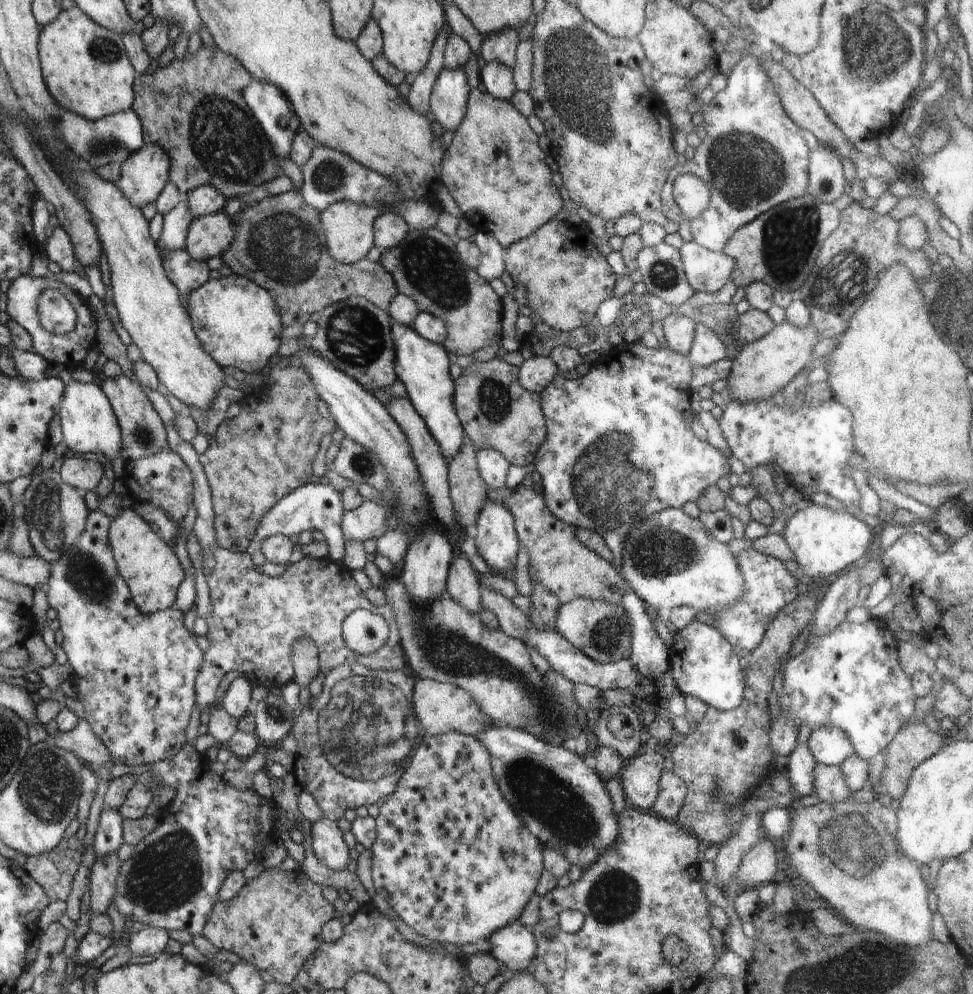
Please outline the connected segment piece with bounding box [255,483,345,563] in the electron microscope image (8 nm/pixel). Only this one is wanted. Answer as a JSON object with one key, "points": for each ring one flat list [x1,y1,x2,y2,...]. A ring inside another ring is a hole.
{"points":[[309,484,296,488,290,495,284,496,274,508,263,518,258,538,283,535,296,539,305,530,318,530,326,538,329,547,329,558,336,563,343,563,345,558,345,538,341,530,342,516,344,515,342,492,332,488,331,484]]}

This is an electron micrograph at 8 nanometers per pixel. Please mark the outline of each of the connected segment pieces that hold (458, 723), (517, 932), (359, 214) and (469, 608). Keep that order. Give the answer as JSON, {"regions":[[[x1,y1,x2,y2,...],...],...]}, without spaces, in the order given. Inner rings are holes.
{"regions":[[[415,677,412,705,425,735,442,736,448,732,456,732,475,736,484,728,488,728,488,724,495,724,493,720,480,712,480,706,472,700,472,696,466,690,454,684,437,682,428,678]],[[520,920,508,924,490,938,489,953,505,964,514,974,526,970,536,956,536,938]],[[336,202,328,206,320,213,321,227,326,236,328,254,332,260,344,265,352,265,362,258,366,258,368,252,374,247,373,224,384,212,398,213,391,205,385,206,362,206,352,202]],[[456,556,450,566,447,586,443,594,450,596,454,602,462,604,466,612,476,614,482,610,480,584,480,575,471,566,468,558]]]}

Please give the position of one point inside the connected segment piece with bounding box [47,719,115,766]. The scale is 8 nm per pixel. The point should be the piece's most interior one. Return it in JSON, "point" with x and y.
{"point":[81,741]}

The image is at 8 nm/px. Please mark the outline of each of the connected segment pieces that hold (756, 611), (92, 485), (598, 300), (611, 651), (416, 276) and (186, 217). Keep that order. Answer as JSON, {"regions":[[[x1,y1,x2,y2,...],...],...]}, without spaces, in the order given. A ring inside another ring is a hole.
{"regions":[[[753,547,741,552,736,557,736,562,744,578,744,596,732,608,712,612,712,626,732,644,732,647,752,652,760,646,766,628,778,612,790,602,798,600,797,586,800,576,790,574,784,561,756,552]],[[63,457,57,464,57,469,64,482,84,492,95,491,98,482,102,480,100,463,86,458]],[[550,220,528,238,504,248,506,272,511,281,524,288,527,306,552,329,570,332,594,325,600,304,614,296,618,276,596,248,592,233,588,228,572,228,562,220]],[[574,598,561,604,556,614,556,631,574,648,598,663,617,662,631,654,632,636,626,612,620,605,604,600]],[[435,227,409,230,402,244,380,256,380,267,392,276,399,294,414,300,421,312,440,318,447,329,443,348,456,355,474,355,482,348,498,343,503,335,502,301,477,274,458,257,454,236,445,236]],[[182,195,180,202,170,210,169,214,164,215,164,229,156,242,158,250,164,250,164,252,184,250,184,242,192,220,188,198]]]}

